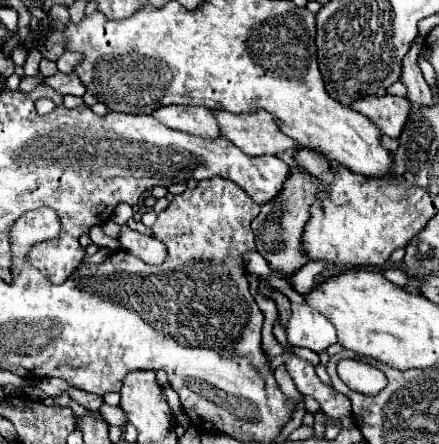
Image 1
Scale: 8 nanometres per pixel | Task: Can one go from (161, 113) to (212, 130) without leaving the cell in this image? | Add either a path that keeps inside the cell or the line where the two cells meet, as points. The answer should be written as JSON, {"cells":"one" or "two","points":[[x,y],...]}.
{"cells":"one","points":[[207,127]]}

